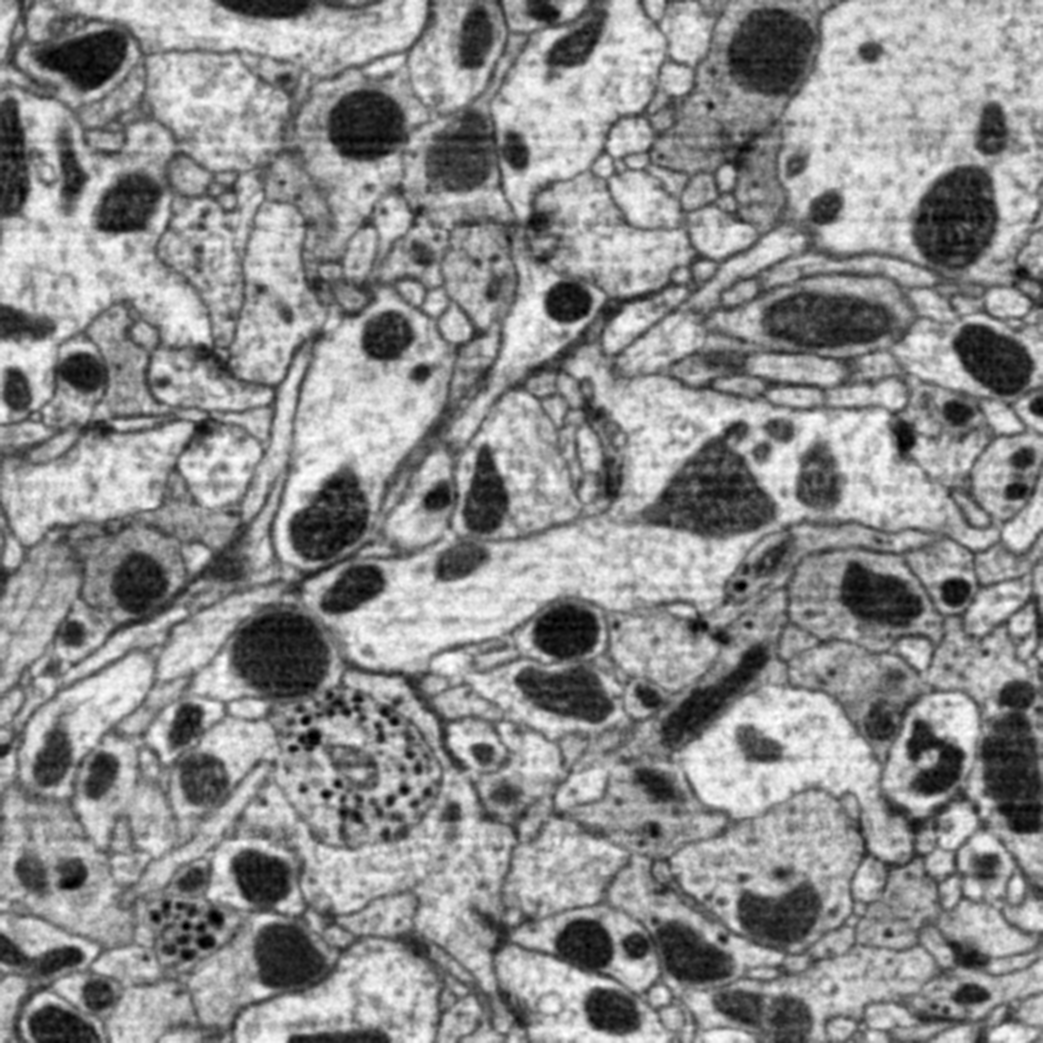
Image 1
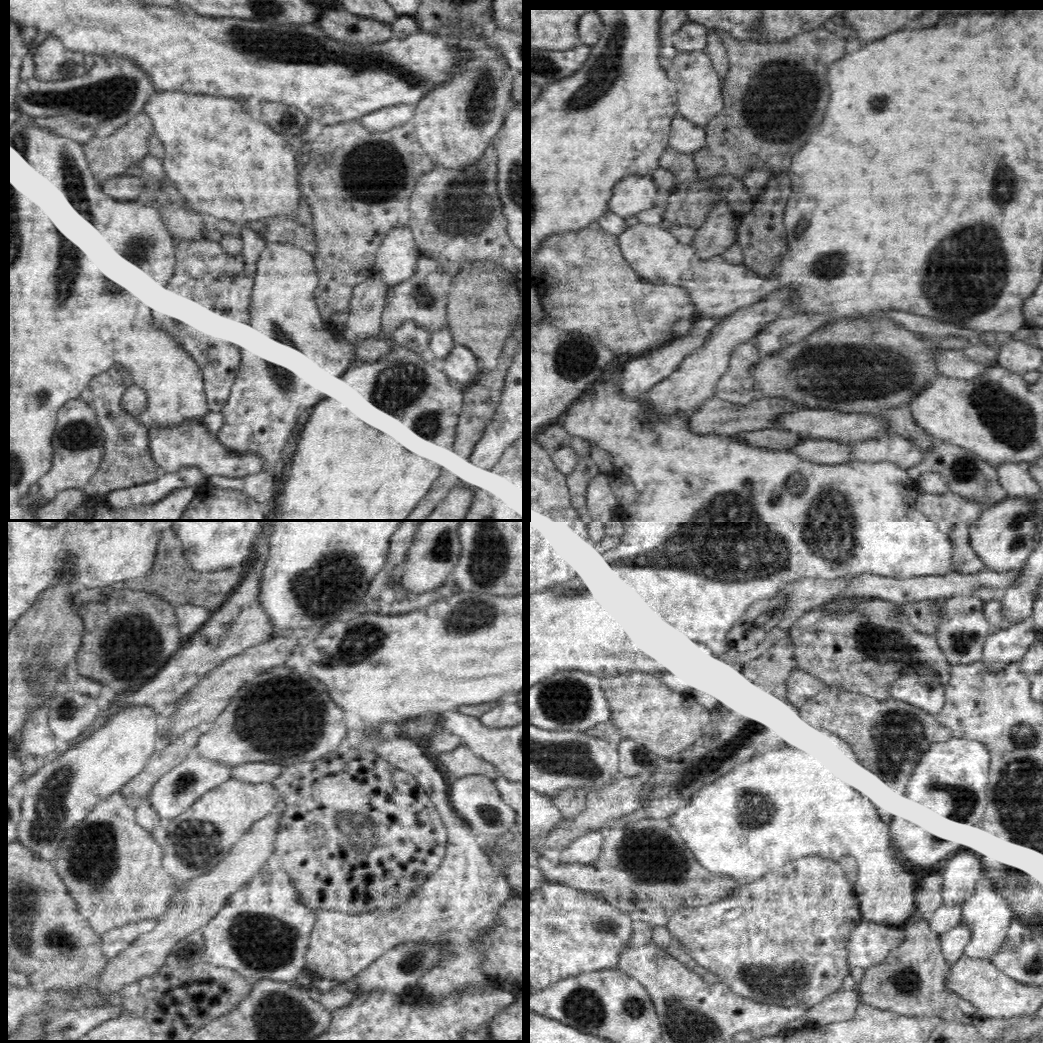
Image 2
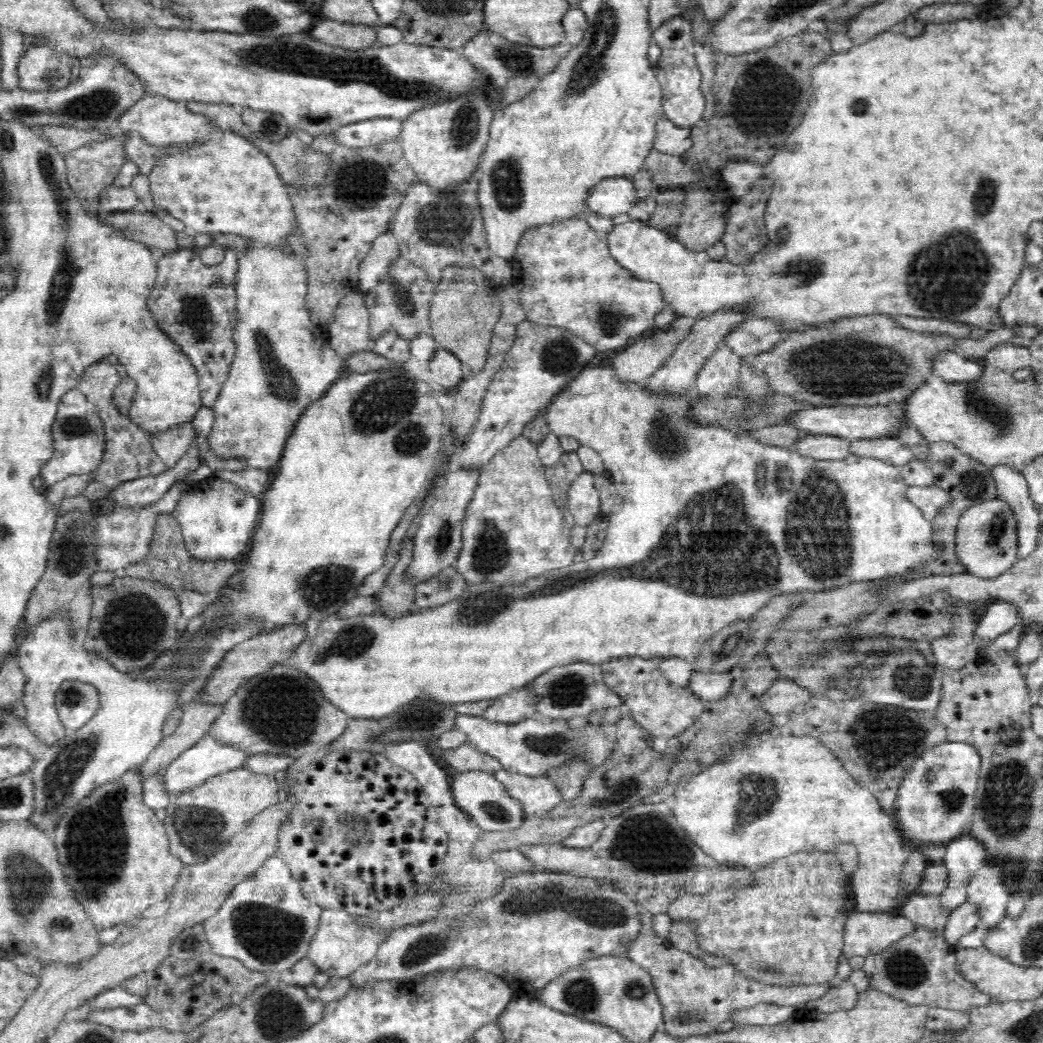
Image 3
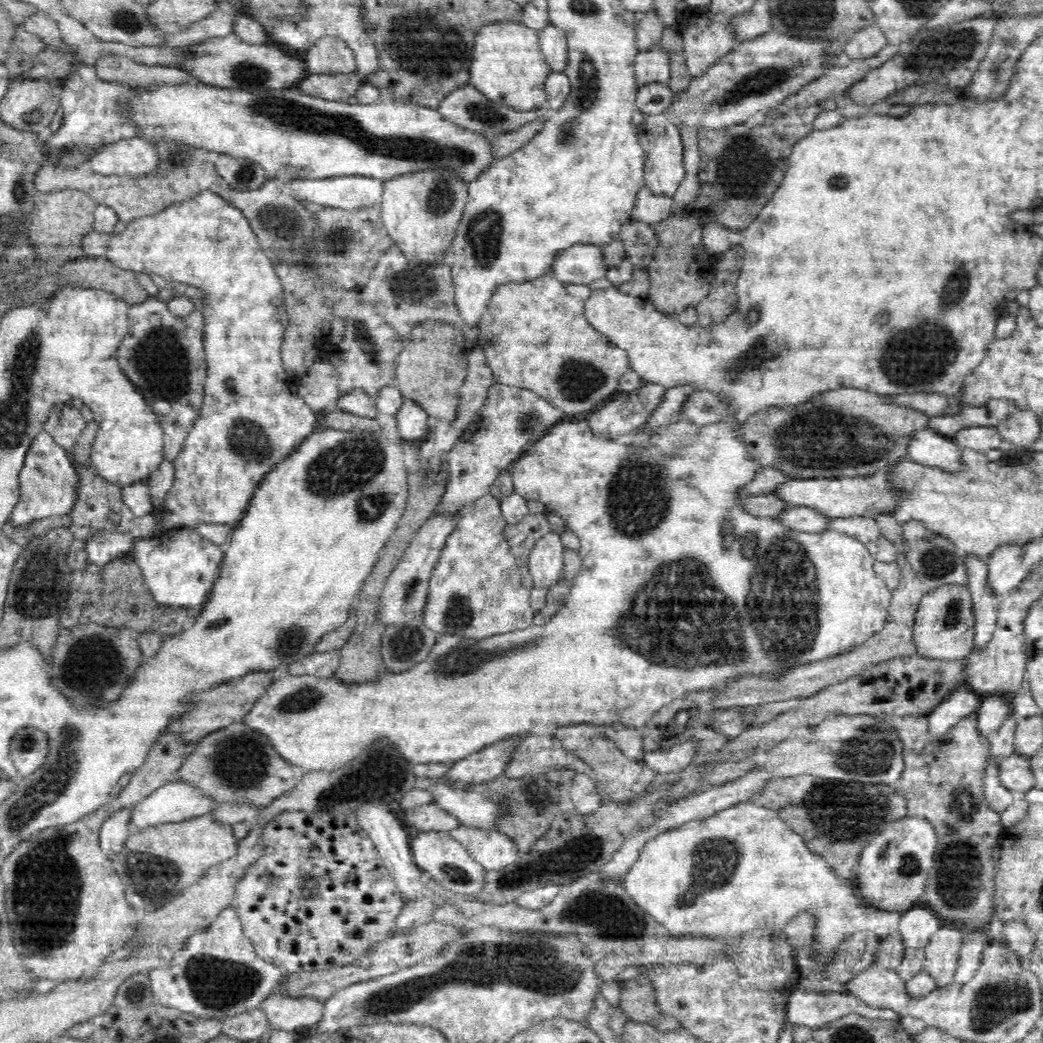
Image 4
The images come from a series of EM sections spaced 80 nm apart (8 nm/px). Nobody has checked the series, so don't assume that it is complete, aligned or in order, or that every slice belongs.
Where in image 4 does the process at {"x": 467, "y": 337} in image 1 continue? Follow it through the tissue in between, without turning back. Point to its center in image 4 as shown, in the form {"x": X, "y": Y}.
{"x": 412, "y": 419}

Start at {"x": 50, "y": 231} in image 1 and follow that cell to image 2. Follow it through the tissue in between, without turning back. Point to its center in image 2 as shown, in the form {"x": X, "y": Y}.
{"x": 81, "y": 289}

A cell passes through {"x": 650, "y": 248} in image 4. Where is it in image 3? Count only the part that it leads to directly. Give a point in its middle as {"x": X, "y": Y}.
{"x": 669, "y": 172}

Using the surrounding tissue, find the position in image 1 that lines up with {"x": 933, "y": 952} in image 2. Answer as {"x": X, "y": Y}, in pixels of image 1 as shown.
{"x": 933, "y": 889}

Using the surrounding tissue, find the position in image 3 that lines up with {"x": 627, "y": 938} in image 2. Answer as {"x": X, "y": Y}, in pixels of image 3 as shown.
{"x": 627, "y": 926}

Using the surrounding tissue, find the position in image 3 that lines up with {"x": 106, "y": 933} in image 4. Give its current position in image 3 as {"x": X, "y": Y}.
{"x": 156, "y": 884}

